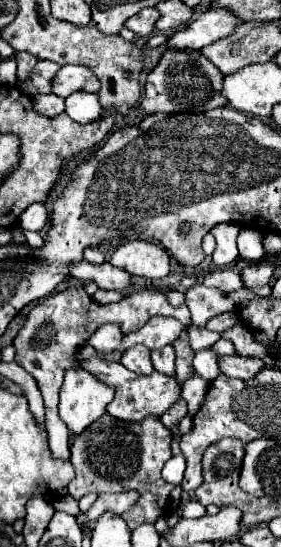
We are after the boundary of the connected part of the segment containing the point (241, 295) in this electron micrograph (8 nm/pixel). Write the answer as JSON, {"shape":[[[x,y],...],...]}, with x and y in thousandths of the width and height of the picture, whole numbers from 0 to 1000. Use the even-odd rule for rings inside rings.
{"shape":[[[694,519],[687,527],[665,530],[658,537],[658,556],[680,567],[687,592],[722,600],[737,585],[786,574],[786,570],[836,570],[836,563],[872,559],[872,548],[886,552],[907,537],[879,530],[843,530],[843,534],[794,534],[772,527],[737,527],[715,519]]]}

